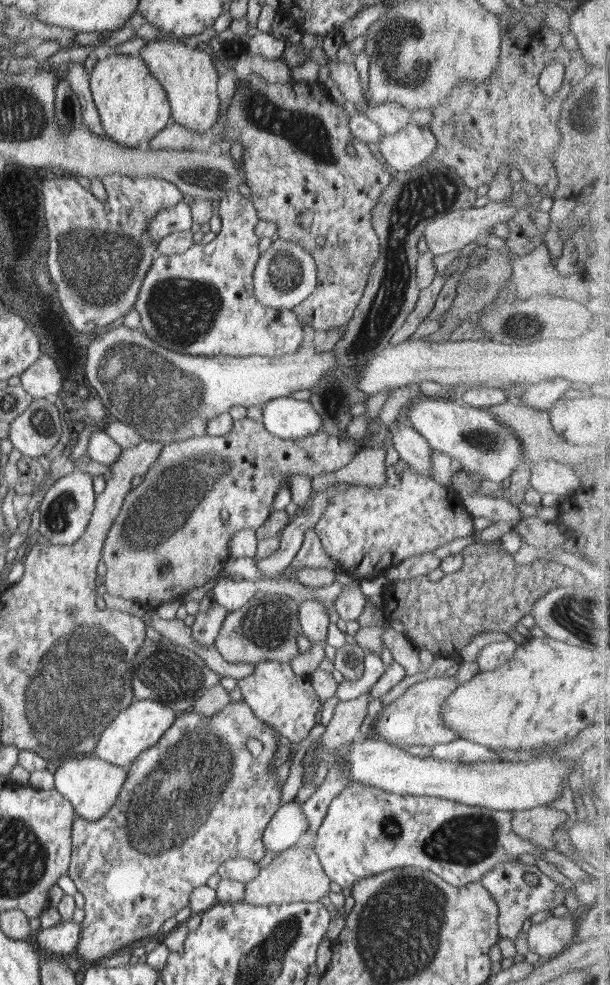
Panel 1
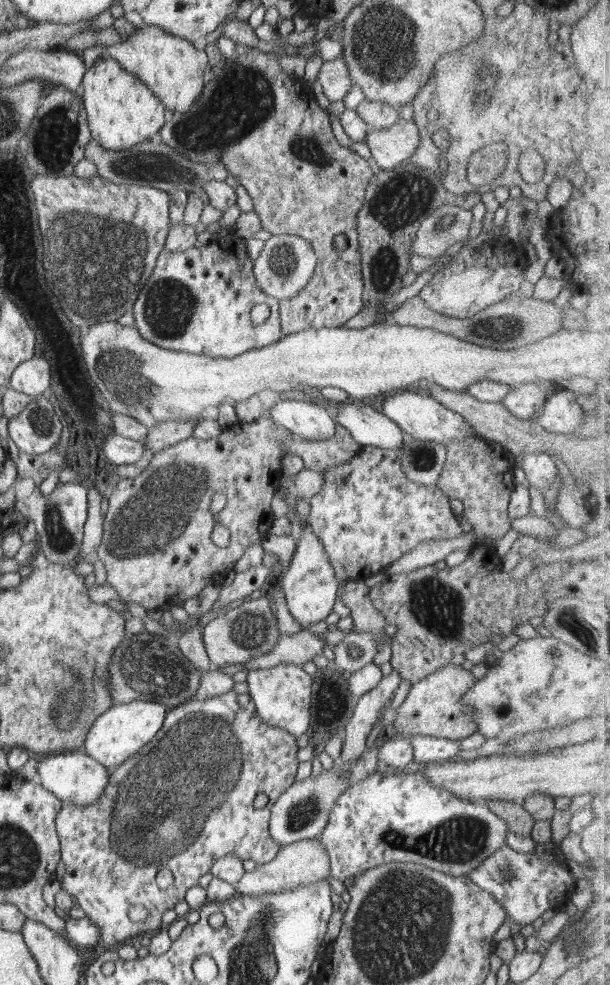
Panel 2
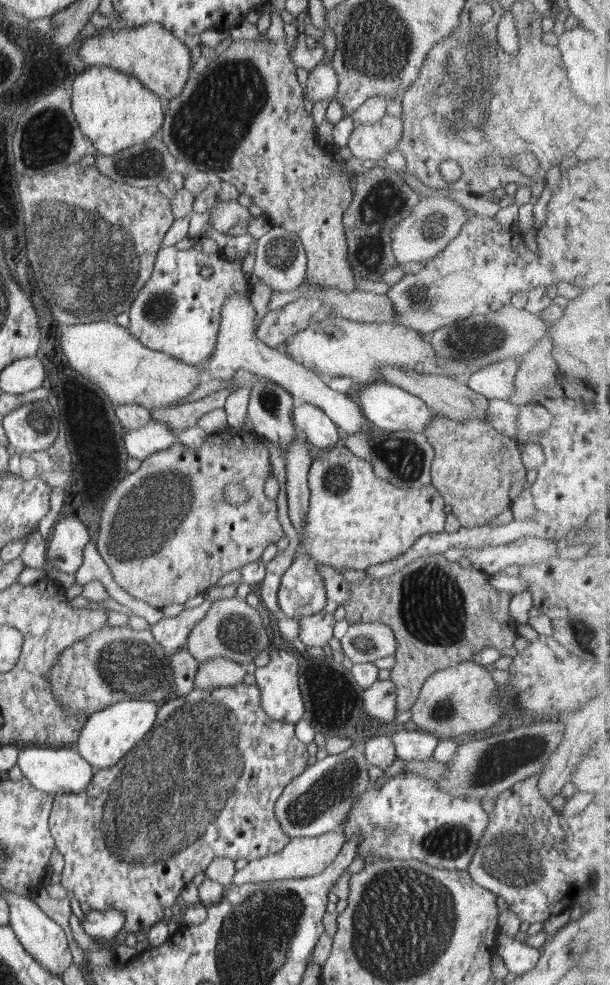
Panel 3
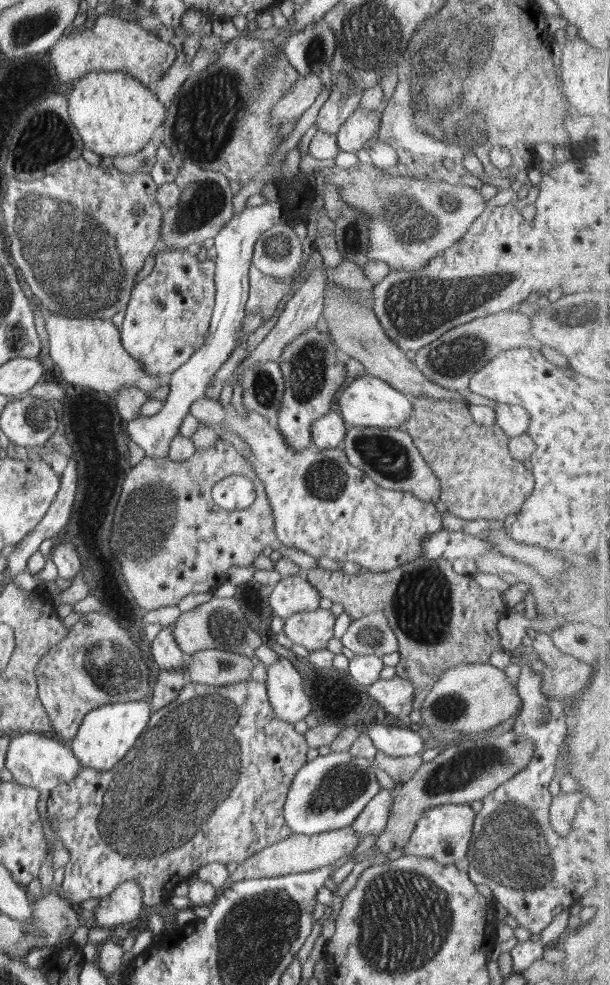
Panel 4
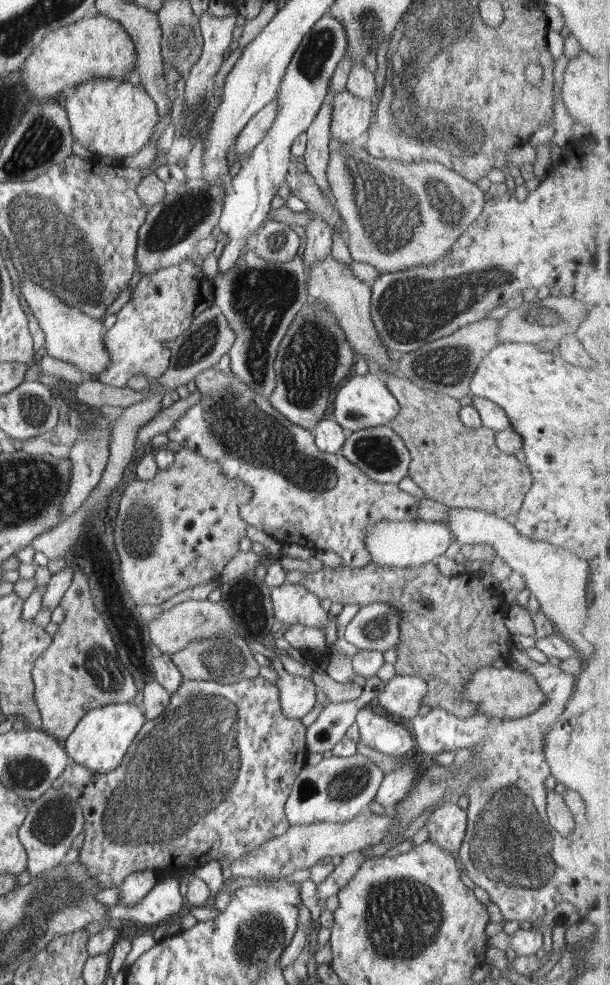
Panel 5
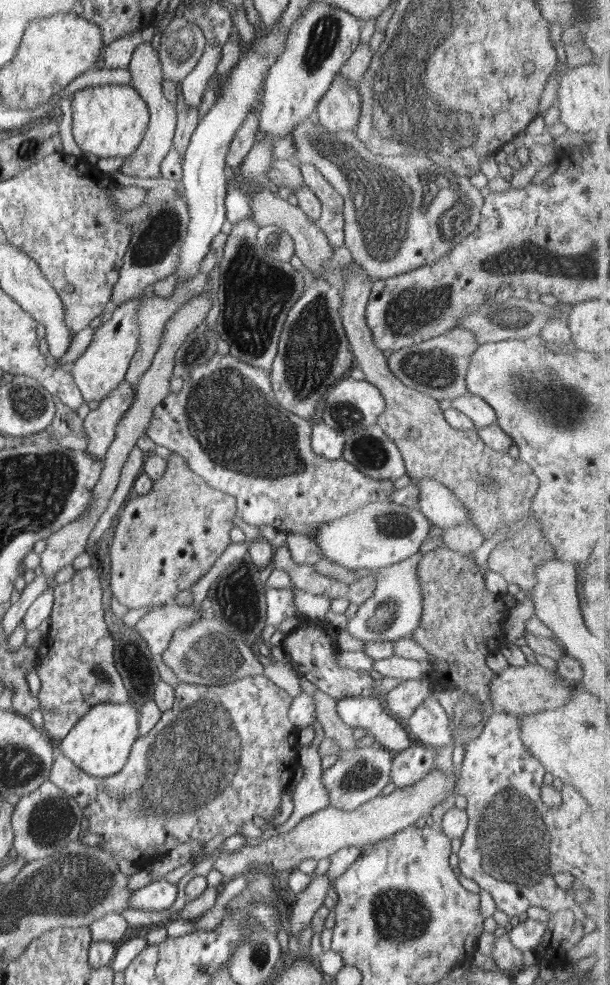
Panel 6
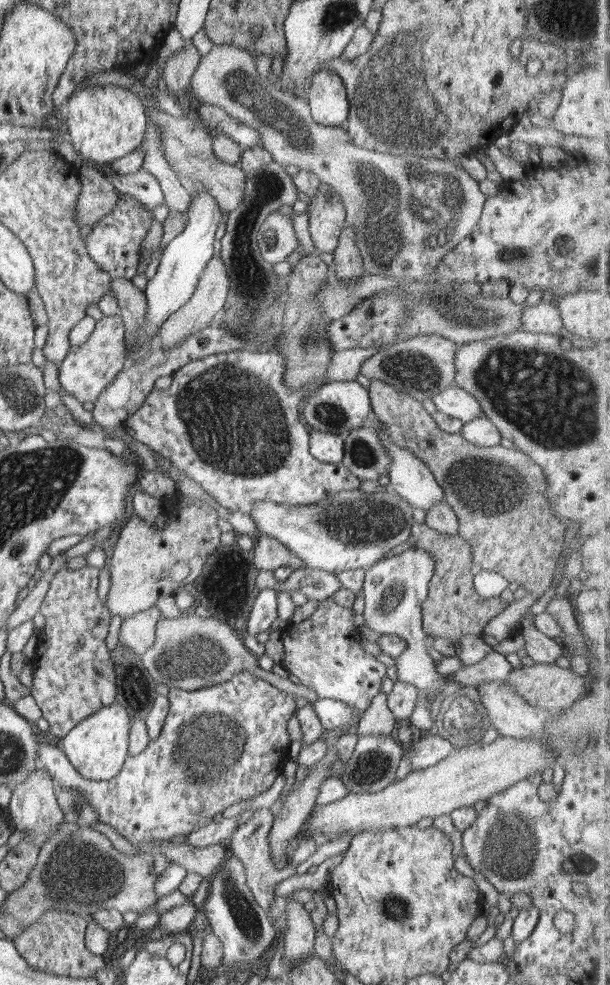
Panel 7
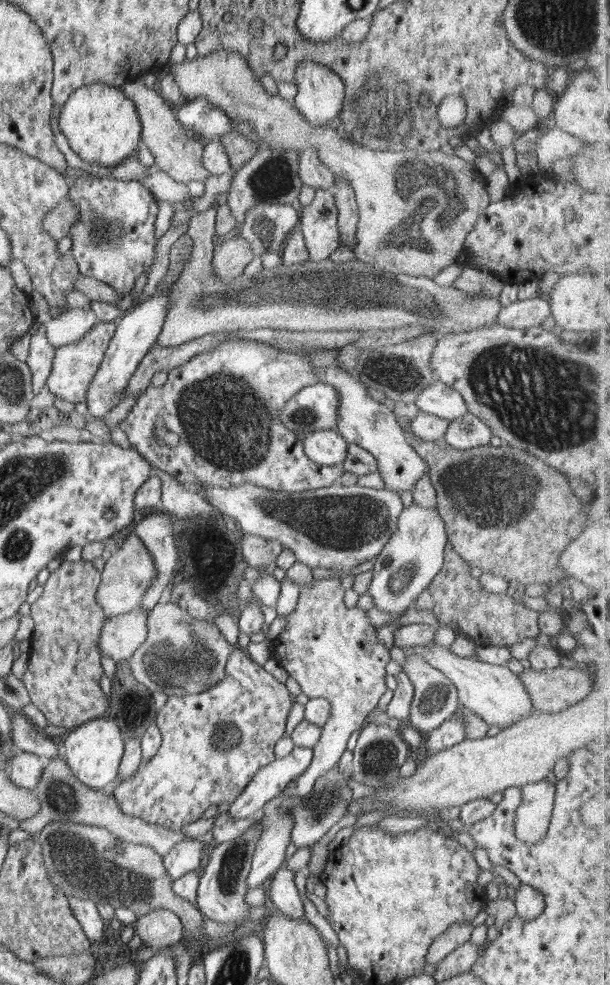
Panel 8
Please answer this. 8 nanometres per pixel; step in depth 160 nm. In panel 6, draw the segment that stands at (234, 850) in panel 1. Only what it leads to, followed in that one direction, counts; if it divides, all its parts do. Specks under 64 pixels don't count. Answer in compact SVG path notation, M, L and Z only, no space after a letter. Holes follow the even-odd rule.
M264 675L242 678L232 681L232 684L184 684L180 682L175 688L175 701L172 708L161 713L161 718L147 735L138 736L132 745L129 757L120 772L111 777L90 776L81 768L78 768L70 759L60 754L55 761L48 778L59 790L59 793L68 793L79 804L83 816L88 818L88 831L102 837L102 849L108 851L116 860L127 860L142 868L160 859L164 854L172 851L177 845L190 841L200 841L206 845L218 834L229 838L240 833L240 827L244 823L250 823L255 816L262 816L267 820L274 820L277 816L280 802L282 802L282 791L287 790L294 772L300 767L299 730L289 719L288 711L293 698L284 689L276 686Z

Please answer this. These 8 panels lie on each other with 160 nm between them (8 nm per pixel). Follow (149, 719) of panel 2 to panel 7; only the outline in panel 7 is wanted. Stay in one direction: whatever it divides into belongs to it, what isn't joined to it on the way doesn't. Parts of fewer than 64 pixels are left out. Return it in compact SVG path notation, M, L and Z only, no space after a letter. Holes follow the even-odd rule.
M116 702L81 720L62 740L62 750L80 776L95 781L111 780L124 766L129 749L132 720L126 708Z

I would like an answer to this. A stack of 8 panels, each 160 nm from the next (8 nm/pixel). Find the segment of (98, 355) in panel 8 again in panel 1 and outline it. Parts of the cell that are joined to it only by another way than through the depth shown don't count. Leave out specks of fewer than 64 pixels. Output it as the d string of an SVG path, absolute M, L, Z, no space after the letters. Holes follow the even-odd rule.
M230 190L225 193L225 196L220 198L220 205L217 213L220 214L222 228L211 242L207 244L193 244L188 250L185 250L180 254L160 255L147 270L135 302L135 308L139 312L141 318L140 327L145 331L148 337L154 342L159 343L163 348L171 350L171 352L178 352L188 356L216 357L225 355L230 357L248 357L259 355L262 357L282 357L283 355L292 355L292 353L296 353L296 350L300 349L300 345L302 345L304 340L303 325L297 317L297 314L293 309L274 309L270 306L264 306L263 304L260 304L254 296L253 270L255 269L261 252L258 251L258 241L260 238L255 233L259 216L257 215L257 210L255 209L252 200L245 198L238 191Z

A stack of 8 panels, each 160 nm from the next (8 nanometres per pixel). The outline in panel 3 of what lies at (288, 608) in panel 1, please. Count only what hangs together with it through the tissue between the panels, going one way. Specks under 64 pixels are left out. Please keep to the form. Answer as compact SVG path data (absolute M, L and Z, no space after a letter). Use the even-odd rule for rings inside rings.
M236 597L216 599L209 611L193 626L186 640L187 651L199 662L211 658L226 658L245 666L270 645L258 611Z

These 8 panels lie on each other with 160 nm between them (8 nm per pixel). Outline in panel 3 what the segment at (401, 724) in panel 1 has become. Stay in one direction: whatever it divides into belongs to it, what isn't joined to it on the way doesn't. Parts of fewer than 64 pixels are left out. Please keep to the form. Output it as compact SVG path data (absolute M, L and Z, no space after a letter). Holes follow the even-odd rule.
M462 661L433 672L421 686L412 712L410 725L417 730L433 733L439 738L451 738L490 728L504 714L495 700L498 689L486 667L472 661Z

